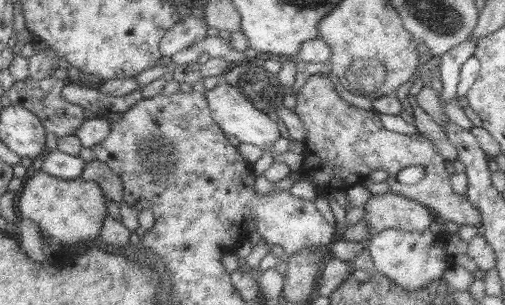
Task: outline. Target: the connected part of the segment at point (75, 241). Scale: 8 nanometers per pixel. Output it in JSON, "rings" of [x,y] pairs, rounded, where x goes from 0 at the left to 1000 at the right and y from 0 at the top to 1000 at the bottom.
{"rings":[[[77,561],[38,623],[34,682],[46,718],[71,728],[87,761],[113,787],[113,800],[160,813],[192,770],[198,774],[206,718],[216,705],[208,662],[210,643],[188,593],[170,593],[160,580],[129,590]]]}

